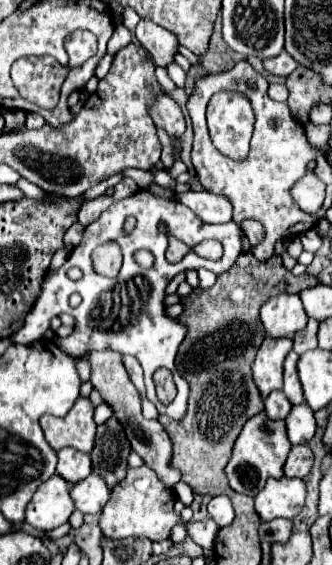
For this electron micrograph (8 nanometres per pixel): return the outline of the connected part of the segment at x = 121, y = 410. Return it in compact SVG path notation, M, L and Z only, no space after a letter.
M102 350L102 352L90 352L88 354L88 362L92 366L92 374L90 374L90 382L92 386L102 394L104 402L108 402L114 410L114 416L120 418L126 436L132 444L132 450L136 454L140 454L146 462L146 466L150 466L156 476L168 486L172 488L178 480L180 480L180 472L176 468L170 468L170 458L172 458L172 444L168 434L164 432L164 428L160 426L158 420L144 420L142 410L140 410L140 396L138 390L134 388L134 384L128 378L128 372L124 370L122 364L122 356L118 352L112 350Z

